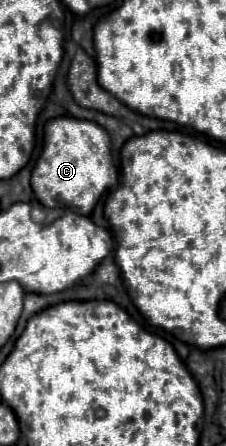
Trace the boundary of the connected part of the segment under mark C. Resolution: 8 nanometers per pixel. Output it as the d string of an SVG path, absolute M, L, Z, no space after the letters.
M75 117L47 121L43 151L31 173L33 195L43 207L67 205L81 215L91 215L99 197L117 183L119 175L111 159L109 135L101 125Z

